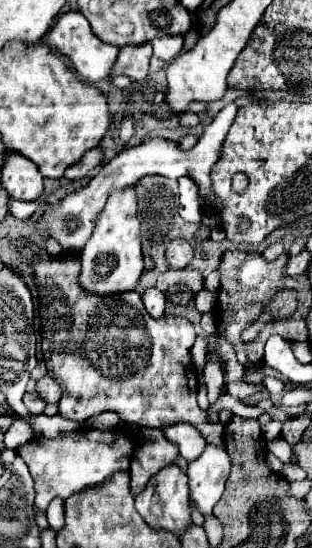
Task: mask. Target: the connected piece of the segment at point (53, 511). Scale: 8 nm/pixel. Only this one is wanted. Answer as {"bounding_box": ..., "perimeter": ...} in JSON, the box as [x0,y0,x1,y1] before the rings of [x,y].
{"bounding_box":[47,498,63,530],"perimeter":[[[55,498],[49,508],[47,508],[47,520],[49,520],[49,526],[53,530],[59,530],[63,526],[63,500],[61,498]]]}

